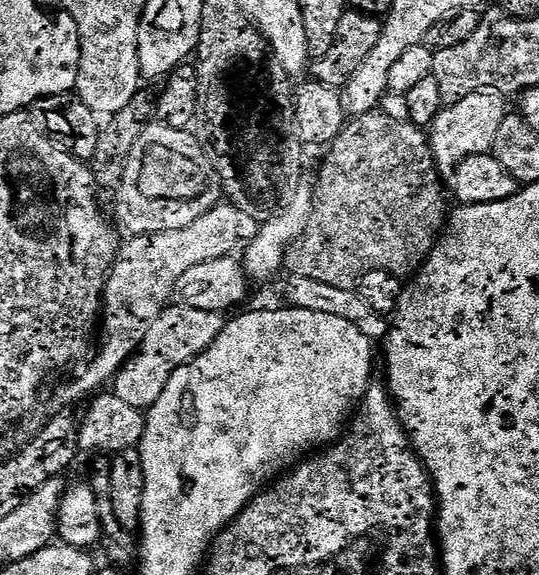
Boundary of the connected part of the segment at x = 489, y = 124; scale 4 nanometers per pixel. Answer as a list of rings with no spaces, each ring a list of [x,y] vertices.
[[[485,90],[474,92],[466,98],[462,98],[456,105],[441,107],[436,116],[436,121],[430,126],[430,133],[432,132],[432,152],[430,148],[430,156],[435,167],[437,169],[448,168],[447,170],[455,170],[466,158],[491,153],[492,143],[498,134],[498,126],[502,126],[506,115],[504,102],[506,100],[503,95],[497,95],[494,91]]]

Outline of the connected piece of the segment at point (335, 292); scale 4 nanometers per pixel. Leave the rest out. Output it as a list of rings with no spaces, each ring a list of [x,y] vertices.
[[[388,272],[362,274],[354,290],[326,286],[326,282],[314,282],[314,278],[289,275],[287,279],[288,285],[284,288],[284,296],[291,307],[314,310],[318,314],[334,314],[334,318],[344,318],[369,338],[375,338],[375,336],[380,338],[387,333],[389,321],[385,317],[383,320],[376,312],[385,312],[385,314],[395,312],[396,303],[402,291],[401,281]]]

